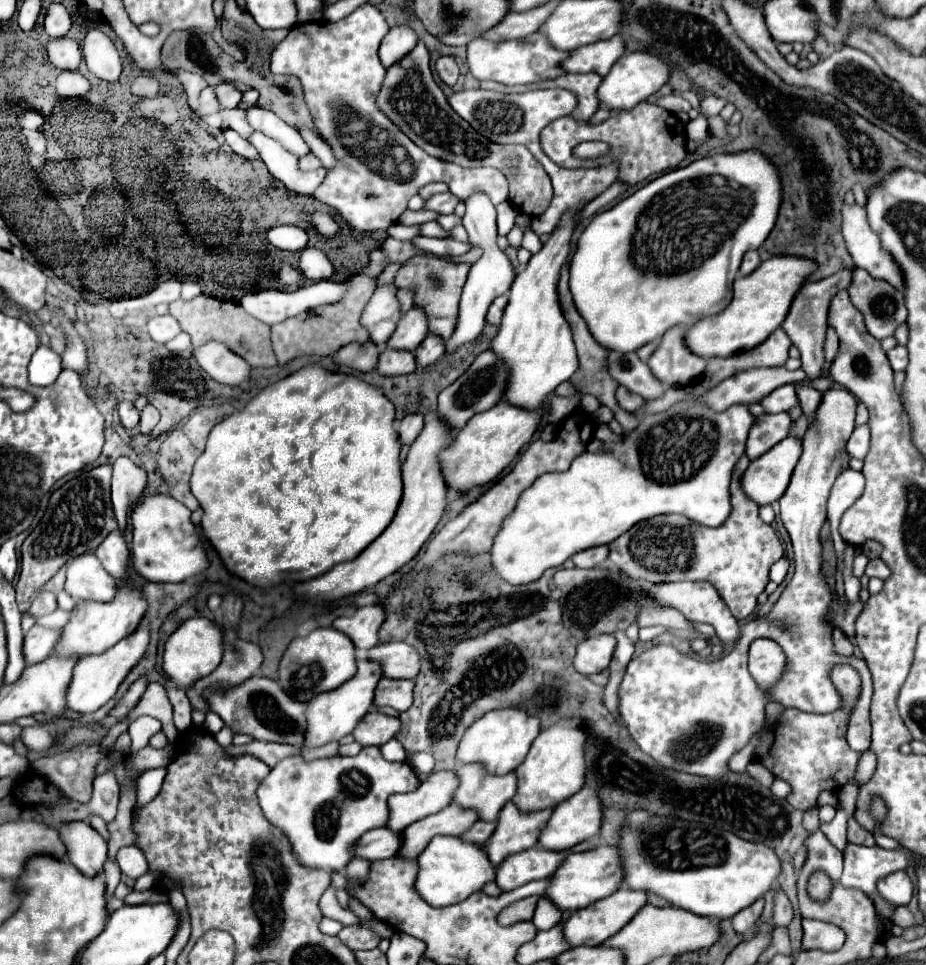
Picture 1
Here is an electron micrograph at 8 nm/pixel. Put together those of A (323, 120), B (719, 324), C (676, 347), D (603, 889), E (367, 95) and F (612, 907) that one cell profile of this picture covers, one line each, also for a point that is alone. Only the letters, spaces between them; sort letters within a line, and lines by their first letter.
A E
B
C
D
F

